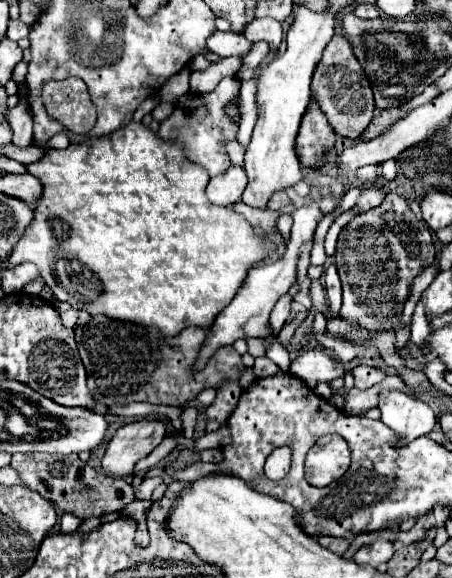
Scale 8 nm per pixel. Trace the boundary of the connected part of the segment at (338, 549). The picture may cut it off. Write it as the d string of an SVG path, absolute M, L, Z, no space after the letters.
M321 536L319 538L319 542L325 546L325 548L329 548L331 552L335 552L335 554L343 554L345 550L347 550L347 546L349 546L349 542L347 540L339 540L339 538L329 538L329 536Z

